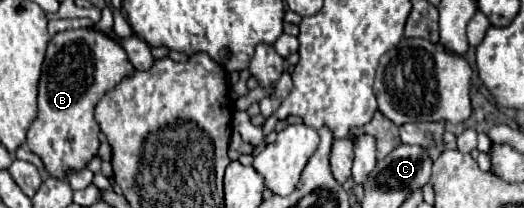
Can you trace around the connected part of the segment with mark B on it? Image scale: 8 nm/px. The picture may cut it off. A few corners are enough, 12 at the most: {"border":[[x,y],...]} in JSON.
{"border":[[93,28],[45,54],[27,146],[53,178],[97,156],[95,106],[135,74]]}

